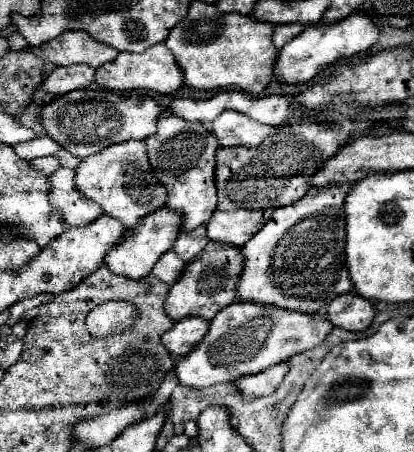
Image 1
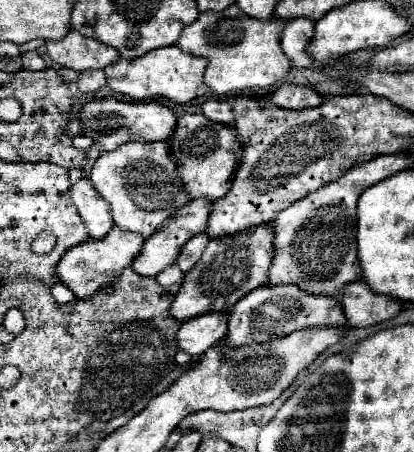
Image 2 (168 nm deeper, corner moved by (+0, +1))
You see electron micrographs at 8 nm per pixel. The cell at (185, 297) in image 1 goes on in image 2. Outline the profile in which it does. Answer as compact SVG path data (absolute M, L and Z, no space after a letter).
M272 223L240 231L240 235L228 235L224 239L212 239L202 253L200 261L184 275L180 291L174 295L170 315L184 323L196 315L210 311L230 311L236 301L248 295L252 289L266 285L268 267L272 261Z

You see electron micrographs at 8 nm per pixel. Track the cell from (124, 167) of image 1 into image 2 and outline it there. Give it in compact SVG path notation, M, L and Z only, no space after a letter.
M164 141L124 143L114 151L104 151L94 161L88 179L110 205L114 223L120 229L136 231L142 237L150 237L178 207L190 201Z

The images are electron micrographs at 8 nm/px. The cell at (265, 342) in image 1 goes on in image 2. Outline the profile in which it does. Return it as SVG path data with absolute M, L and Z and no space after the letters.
M264 285L256 291L250 291L232 311L228 313L228 333L220 341L220 345L228 349L236 349L240 345L266 343L268 339L278 339L298 329L308 327L342 327L346 325L342 305L324 295L308 295L306 291L294 285Z

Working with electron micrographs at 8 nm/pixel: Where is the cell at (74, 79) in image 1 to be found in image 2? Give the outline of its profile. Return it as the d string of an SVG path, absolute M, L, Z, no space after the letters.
M88 69L88 71L82 71L78 81L76 81L78 89L82 93L96 93L98 89L102 89L106 85L106 75L102 69Z

